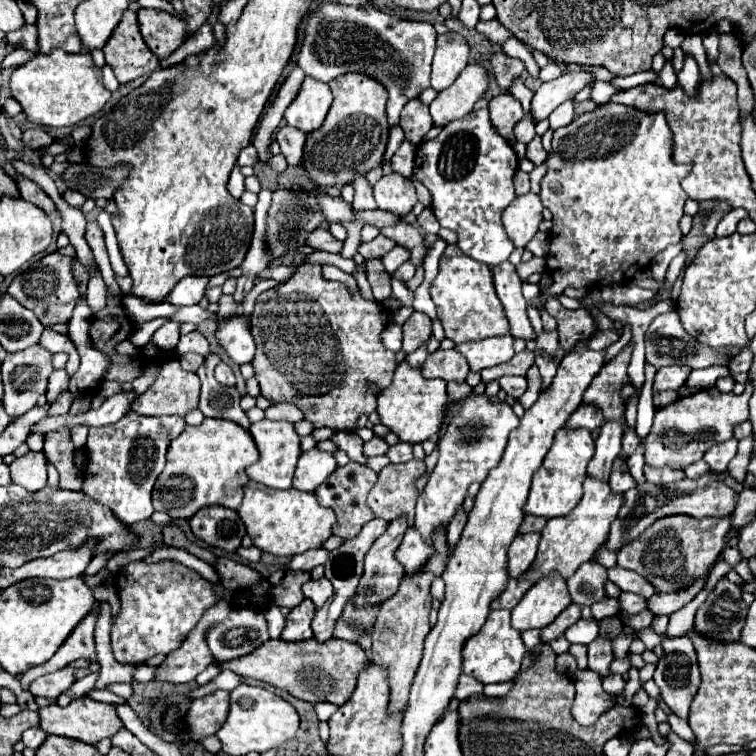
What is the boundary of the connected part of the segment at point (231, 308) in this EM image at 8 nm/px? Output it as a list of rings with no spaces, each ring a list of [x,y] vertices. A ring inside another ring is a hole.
[[[222,294],[220,302],[218,302],[218,312],[216,314],[223,319],[232,317],[235,315],[238,308],[238,302],[236,302],[231,295]]]

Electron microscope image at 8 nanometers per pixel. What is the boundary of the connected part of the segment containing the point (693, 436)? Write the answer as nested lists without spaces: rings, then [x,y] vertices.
[[[708,388],[706,392],[696,392],[692,396],[682,396],[676,402],[658,408],[654,414],[654,424],[650,434],[642,440],[644,462],[654,468],[672,468],[684,470],[686,466],[702,460],[704,452],[716,444],[722,444],[734,436],[734,428],[748,420],[748,396],[752,388],[746,388],[742,394],[718,392]]]

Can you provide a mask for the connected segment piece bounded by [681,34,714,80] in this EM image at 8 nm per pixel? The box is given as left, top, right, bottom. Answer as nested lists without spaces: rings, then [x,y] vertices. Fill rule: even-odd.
[[[687,34],[681,44],[684,53],[692,54],[699,66],[700,74],[703,80],[711,80],[713,73],[708,67],[705,48],[702,38],[698,34]]]

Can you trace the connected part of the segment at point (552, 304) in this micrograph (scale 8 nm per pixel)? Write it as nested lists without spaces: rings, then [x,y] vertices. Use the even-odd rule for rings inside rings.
[[[550,298],[544,304],[546,312],[556,318],[558,322],[558,338],[560,338],[560,348],[570,352],[576,340],[582,340],[584,336],[590,336],[596,332],[596,322],[592,320],[590,312],[586,308],[578,310],[566,310],[556,298]]]

